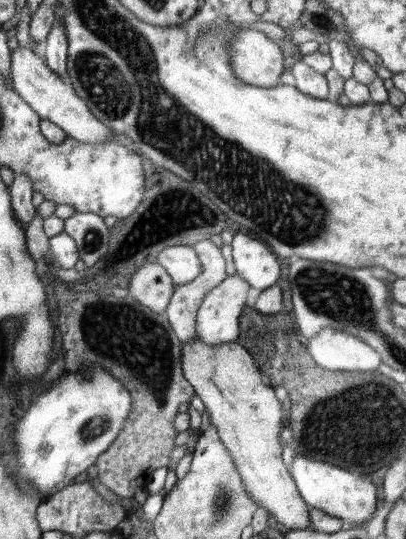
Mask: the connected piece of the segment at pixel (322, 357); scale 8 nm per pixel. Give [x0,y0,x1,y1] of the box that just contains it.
[308,327,381,372]

